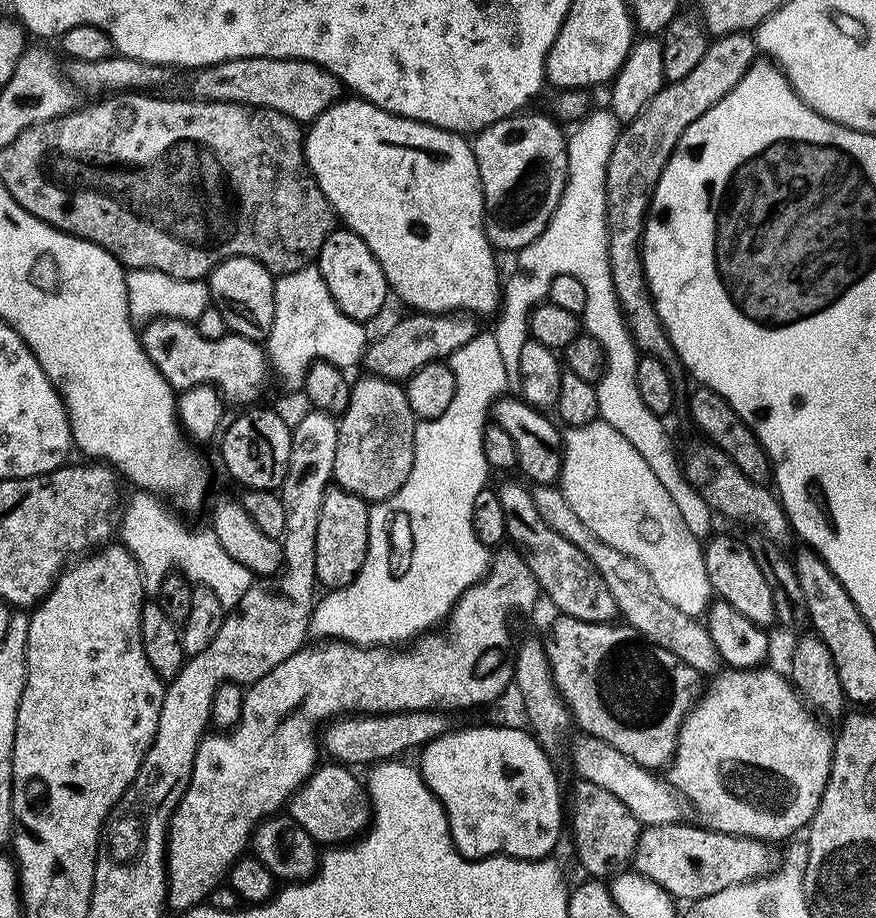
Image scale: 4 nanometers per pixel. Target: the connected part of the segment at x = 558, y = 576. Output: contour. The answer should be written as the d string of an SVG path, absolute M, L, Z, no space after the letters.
M534 502L506 506L506 530L507 539L524 557L526 566L530 566L534 578L540 584L541 593L546 600L548 596L559 615L578 618L591 624L606 624L617 619L614 598L590 558L586 558L586 554L582 554L574 542L566 542L558 530L549 526L546 518L538 514L538 506L534 506Z

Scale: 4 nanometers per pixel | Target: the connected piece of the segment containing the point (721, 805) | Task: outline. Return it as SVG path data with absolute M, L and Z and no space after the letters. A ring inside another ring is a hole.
M769 666L758 668L729 668L717 671L707 681L702 695L697 700L696 705L689 712L684 720L684 725L680 728L680 737L676 740L676 755L670 761L670 767L667 769L668 776L666 780L669 785L685 801L692 803L692 808L697 812L699 823L706 828L712 828L716 832L725 832L731 836L745 836L751 840L762 840L765 842L777 842L784 840L787 836L792 836L796 831L807 829L812 823L812 815L818 810L820 799L824 793L824 788L828 784L828 775L834 767L834 736L828 733L817 719L811 708L800 699L799 692L793 687L791 679L780 672L775 672Z

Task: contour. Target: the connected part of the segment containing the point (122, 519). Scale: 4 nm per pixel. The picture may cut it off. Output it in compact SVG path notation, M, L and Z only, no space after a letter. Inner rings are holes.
M143 490L133 493L129 500L127 497L118 516L118 540L127 548L134 562L138 562L145 593L159 593L164 579L176 573L191 580L193 585L210 590L226 610L236 608L238 602L242 602L242 594L254 587L254 574L222 550L211 530L195 532L187 528L179 520L181 517L156 493Z

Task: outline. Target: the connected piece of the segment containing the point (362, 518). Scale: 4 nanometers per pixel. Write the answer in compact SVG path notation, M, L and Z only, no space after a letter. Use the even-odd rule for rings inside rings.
M329 487L324 494L322 514L318 514L318 538L314 570L316 584L324 590L335 590L350 586L366 562L368 549L368 509L369 501L350 494L345 488Z

